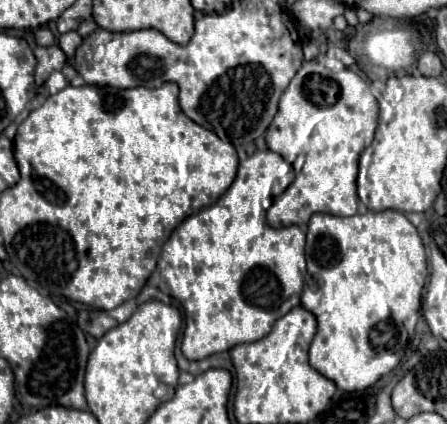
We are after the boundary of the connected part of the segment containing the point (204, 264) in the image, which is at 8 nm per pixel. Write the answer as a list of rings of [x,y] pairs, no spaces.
[[[266,149],[266,151],[256,151],[256,153],[250,155],[246,161],[240,163],[238,175],[236,175],[234,183],[232,183],[230,189],[216,201],[216,205],[206,207],[206,209],[202,209],[202,211],[198,211],[198,213],[186,217],[186,219],[174,229],[174,233],[170,235],[170,239],[164,243],[162,253],[160,253],[160,259],[158,259],[158,271],[160,271],[160,275],[166,279],[166,283],[168,283],[168,287],[170,287],[170,295],[182,303],[184,313],[186,313],[186,329],[184,329],[184,339],[182,339],[182,353],[184,353],[186,359],[198,361],[198,359],[204,359],[204,357],[214,355],[214,353],[230,351],[234,345],[258,341],[258,339],[266,337],[266,333],[270,333],[270,329],[272,329],[274,321],[278,321],[278,317],[284,317],[290,309],[294,309],[296,305],[300,305],[300,295],[302,295],[304,275],[306,273],[305,232],[296,225],[272,229],[272,227],[266,223],[266,209],[272,205],[277,196],[286,190],[294,180],[294,177],[295,173],[292,165],[284,161],[278,153],[268,151],[268,149]]]

